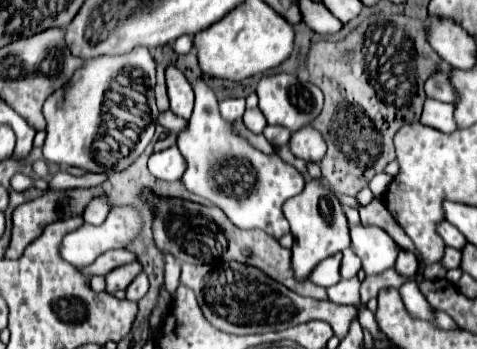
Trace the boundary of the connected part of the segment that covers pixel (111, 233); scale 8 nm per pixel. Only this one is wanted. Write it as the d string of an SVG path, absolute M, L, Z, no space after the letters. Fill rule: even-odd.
M132 206L112 208L112 212L108 214L108 218L106 218L104 224L100 224L100 226L82 224L78 230L66 234L64 240L62 240L62 244L60 244L60 256L68 264L74 264L76 268L84 268L88 264L92 264L106 250L128 248L140 236L140 232L142 232L142 216L140 216L140 212L136 208L132 208Z

